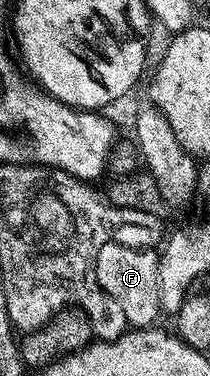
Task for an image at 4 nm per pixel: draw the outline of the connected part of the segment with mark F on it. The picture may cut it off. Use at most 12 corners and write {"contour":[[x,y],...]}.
{"contour":[[103,245],[97,282],[128,326],[162,314],[156,250]]}

